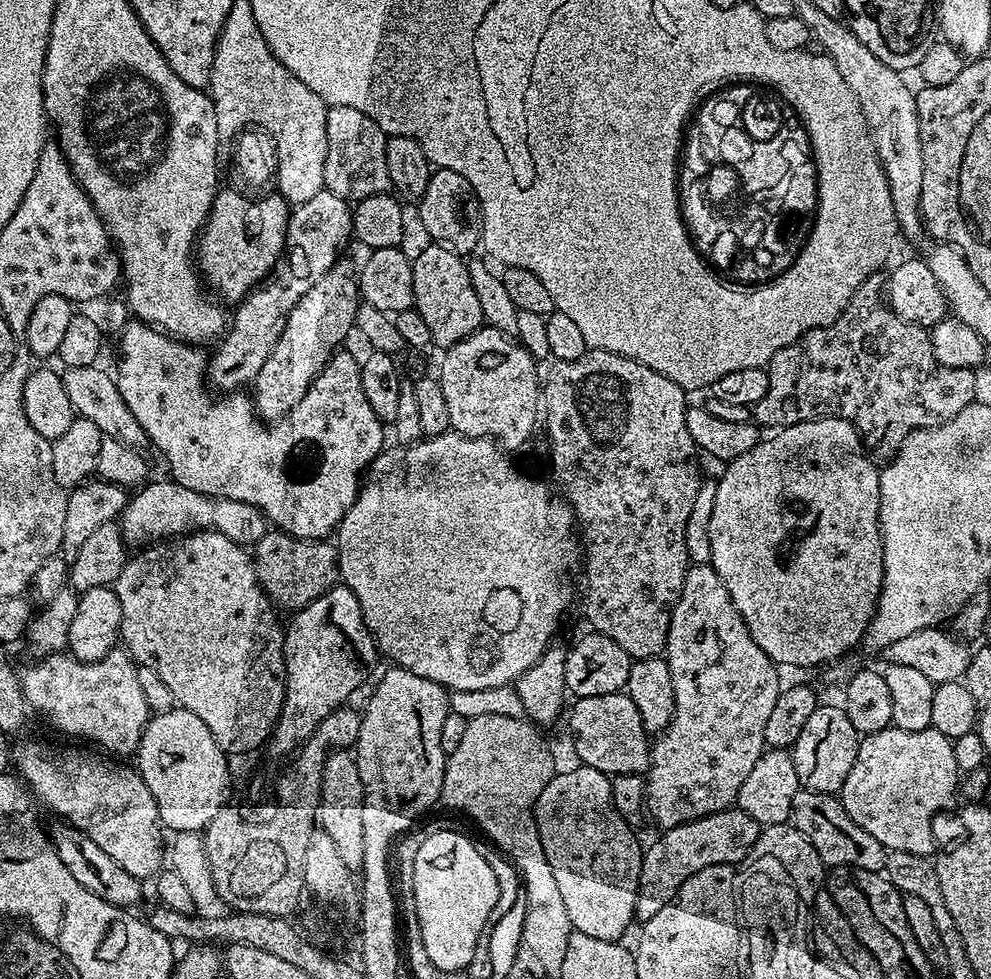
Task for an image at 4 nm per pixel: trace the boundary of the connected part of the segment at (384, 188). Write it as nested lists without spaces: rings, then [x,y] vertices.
[[[350,106],[329,107],[326,114],[325,189],[349,202],[388,192],[392,182],[386,166],[387,140],[378,122],[366,118],[362,110],[353,110]]]

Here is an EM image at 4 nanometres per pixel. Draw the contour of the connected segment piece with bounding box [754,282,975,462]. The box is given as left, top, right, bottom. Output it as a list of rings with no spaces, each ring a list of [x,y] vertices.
[[[869,282],[861,286],[858,290],[854,290],[854,298],[850,298],[850,302],[840,311],[840,316],[834,323],[826,324],[823,328],[811,328],[810,331],[801,334],[793,344],[786,346],[782,350],[778,350],[778,354],[774,354],[772,361],[766,365],[766,371],[770,378],[770,386],[766,390],[766,398],[762,398],[762,402],[754,405],[754,420],[757,425],[763,426],[765,429],[768,427],[768,430],[779,430],[789,428],[795,424],[801,424],[807,420],[821,420],[823,416],[838,418],[839,420],[850,422],[855,426],[856,433],[860,436],[860,441],[864,443],[864,451],[873,460],[877,462],[888,462],[898,452],[906,436],[916,428],[936,427],[939,424],[946,423],[948,420],[954,418],[960,410],[965,410],[966,406],[974,403],[975,371],[970,368],[942,366],[938,362],[938,358],[934,358],[932,337],[929,329],[919,328],[916,324],[911,324],[902,318],[898,318],[898,314],[894,314],[892,309],[888,307],[881,289],[879,292],[874,284]]]

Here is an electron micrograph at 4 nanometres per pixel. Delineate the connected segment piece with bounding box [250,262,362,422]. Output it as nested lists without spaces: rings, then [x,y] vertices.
[[[338,262],[290,310],[286,318],[286,326],[282,330],[282,338],[274,346],[270,358],[258,370],[250,399],[256,409],[256,415],[265,422],[283,420],[294,406],[302,400],[302,394],[314,382],[314,378],[324,369],[326,362],[333,352],[341,347],[340,344],[356,327],[356,315],[362,303],[360,285],[355,271],[352,272]]]

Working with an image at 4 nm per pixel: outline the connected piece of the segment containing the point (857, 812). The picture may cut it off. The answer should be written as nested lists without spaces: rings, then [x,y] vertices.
[[[894,727],[883,728],[867,733],[858,746],[854,766],[846,774],[846,782],[840,787],[838,799],[840,805],[888,852],[905,852],[931,857],[937,851],[936,836],[932,833],[932,819],[943,808],[948,808],[958,796],[958,769],[955,764],[953,741],[948,740],[933,727],[926,730],[898,730]]]

